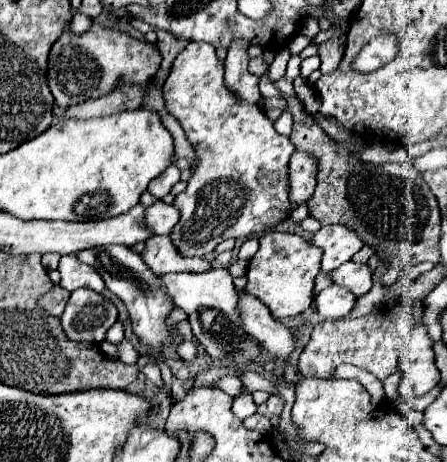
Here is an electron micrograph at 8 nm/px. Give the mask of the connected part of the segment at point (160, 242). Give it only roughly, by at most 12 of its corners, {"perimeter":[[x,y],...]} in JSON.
{"perimeter":[[152,236],[140,258],[154,274],[204,272],[204,258],[180,258],[168,236]]}

